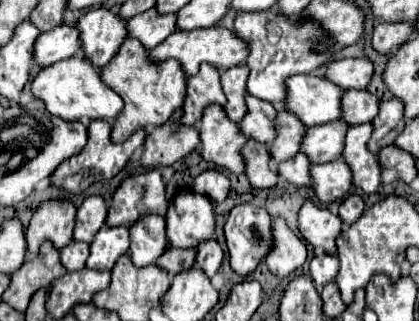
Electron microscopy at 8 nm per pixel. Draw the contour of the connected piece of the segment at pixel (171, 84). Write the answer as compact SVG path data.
M128 37L122 41L122 49L118 49L118 57L100 69L102 79L110 89L118 91L124 99L124 109L112 123L112 143L126 141L136 129L146 129L150 125L162 125L170 119L170 115L182 107L186 95L186 75L182 65L176 59L164 63L152 63L148 59L148 51L140 45L138 39Z

